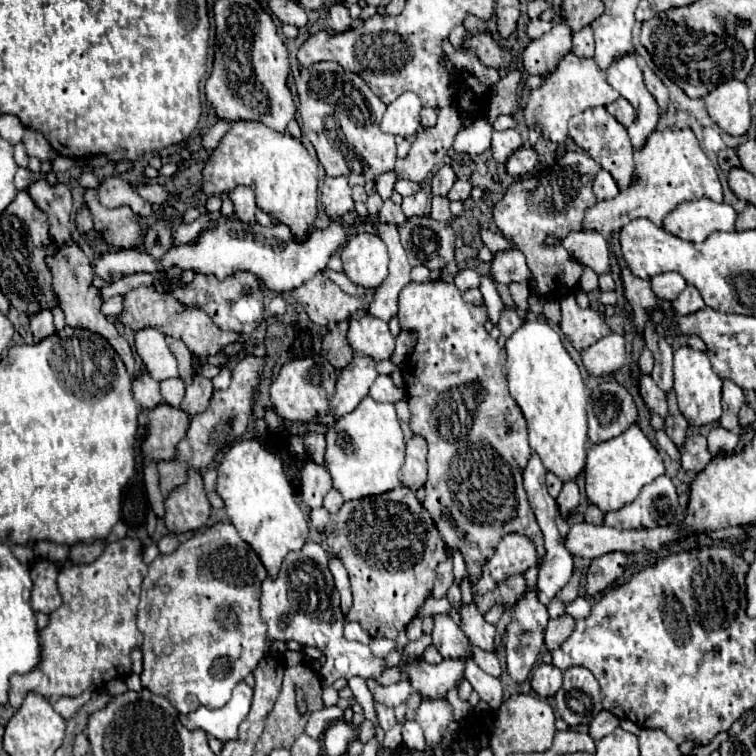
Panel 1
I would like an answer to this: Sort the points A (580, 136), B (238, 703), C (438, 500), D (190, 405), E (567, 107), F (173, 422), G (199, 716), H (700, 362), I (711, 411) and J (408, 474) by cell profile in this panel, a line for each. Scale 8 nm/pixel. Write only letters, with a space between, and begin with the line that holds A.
A
B G
C
D
E
F
H I
J

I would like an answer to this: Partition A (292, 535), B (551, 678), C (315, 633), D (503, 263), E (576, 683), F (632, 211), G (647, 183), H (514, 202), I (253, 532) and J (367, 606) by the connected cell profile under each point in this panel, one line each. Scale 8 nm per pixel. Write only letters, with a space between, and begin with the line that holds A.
A I
B
C
D
E
F G
H
J

